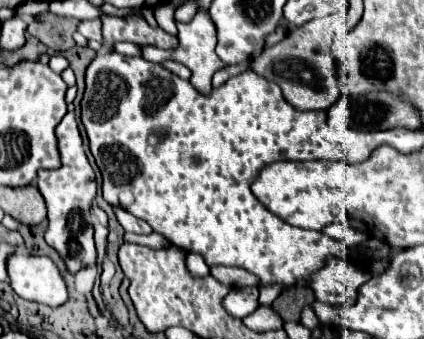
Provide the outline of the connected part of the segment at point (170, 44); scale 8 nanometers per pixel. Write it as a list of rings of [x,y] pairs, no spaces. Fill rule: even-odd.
[[[104,16],[102,20],[104,42],[108,48],[114,42],[152,44],[164,50],[174,50],[178,46],[178,36],[166,34],[160,26],[152,28],[142,16]]]

